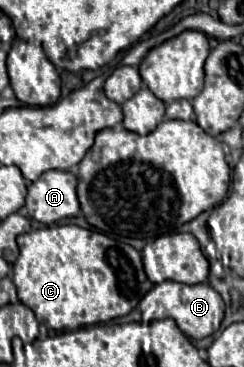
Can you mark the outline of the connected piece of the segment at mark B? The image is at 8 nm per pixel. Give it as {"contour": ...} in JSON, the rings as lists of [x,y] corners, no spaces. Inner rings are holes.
{"contour":[[[171,280],[155,284],[147,292],[147,296],[141,300],[139,308],[143,314],[143,322],[173,318],[177,322],[179,330],[189,338],[205,338],[205,336],[211,336],[213,332],[217,332],[223,320],[223,312],[225,312],[223,298],[209,284],[185,286],[185,284],[177,284]]]}

